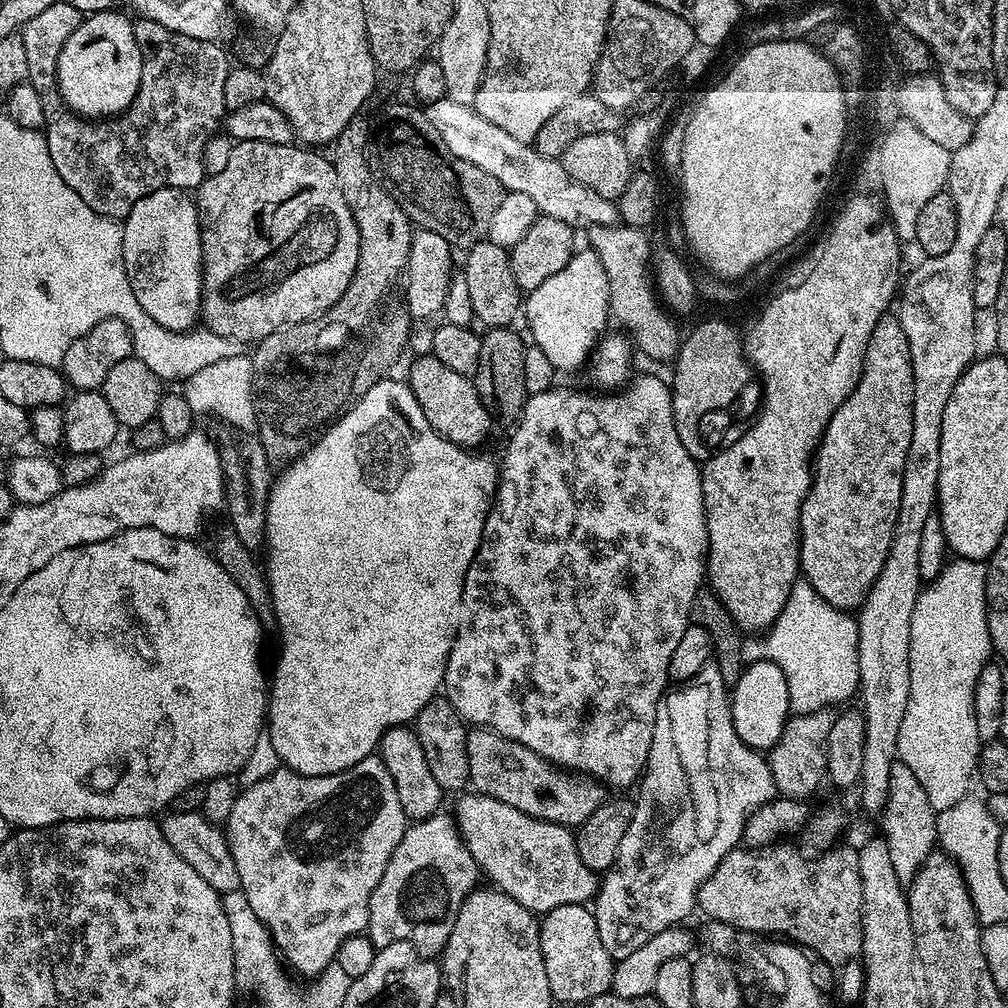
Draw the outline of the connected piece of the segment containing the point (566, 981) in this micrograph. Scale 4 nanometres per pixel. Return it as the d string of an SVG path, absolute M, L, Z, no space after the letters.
M583 904L558 906L557 909L543 913L539 926L546 978L550 978L552 999L557 1005L587 1005L598 998L598 994L612 991L614 961L610 954L606 954L602 938L598 938L596 917L591 907Z

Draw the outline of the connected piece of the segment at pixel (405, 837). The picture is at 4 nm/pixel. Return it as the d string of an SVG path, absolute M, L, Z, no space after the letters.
M437 814L409 823L402 834L402 842L398 842L394 854L390 854L390 862L386 862L386 870L382 873L382 882L374 886L374 894L370 898L366 935L373 948L379 950L399 940L408 940L421 950L429 950L436 943L439 945L446 936L446 922L456 919L458 910L472 889L481 883L480 868L464 844L455 820L451 815L444 815Z

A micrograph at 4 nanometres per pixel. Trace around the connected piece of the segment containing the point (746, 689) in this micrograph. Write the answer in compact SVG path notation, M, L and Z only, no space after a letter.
M758 658L741 671L739 680L732 686L730 703L735 733L751 748L764 752L782 739L784 725L790 716L789 690L782 670L772 660Z

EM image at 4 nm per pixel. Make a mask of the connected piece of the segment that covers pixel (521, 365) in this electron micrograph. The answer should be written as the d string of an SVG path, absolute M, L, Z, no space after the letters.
M515 327L487 329L481 335L482 354L478 358L478 370L474 383L478 390L478 398L482 398L482 406L497 421L515 421L523 413L524 404L528 401L528 356L524 353L524 340L515 332Z

